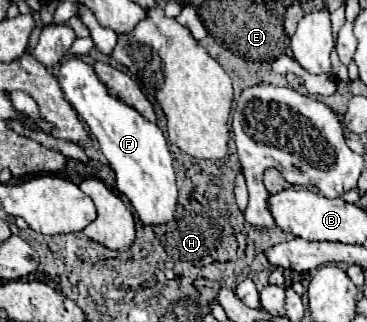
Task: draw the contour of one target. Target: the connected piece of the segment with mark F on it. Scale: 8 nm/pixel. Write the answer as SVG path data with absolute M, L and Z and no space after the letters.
M66 57L60 63L56 79L64 93L64 99L78 113L78 117L86 121L90 133L98 139L104 157L116 173L118 191L130 199L140 221L144 225L168 223L176 211L178 191L172 157L162 129L156 123L144 119L128 103L122 103L122 99L110 95L108 87L98 79L92 65L82 57Z

